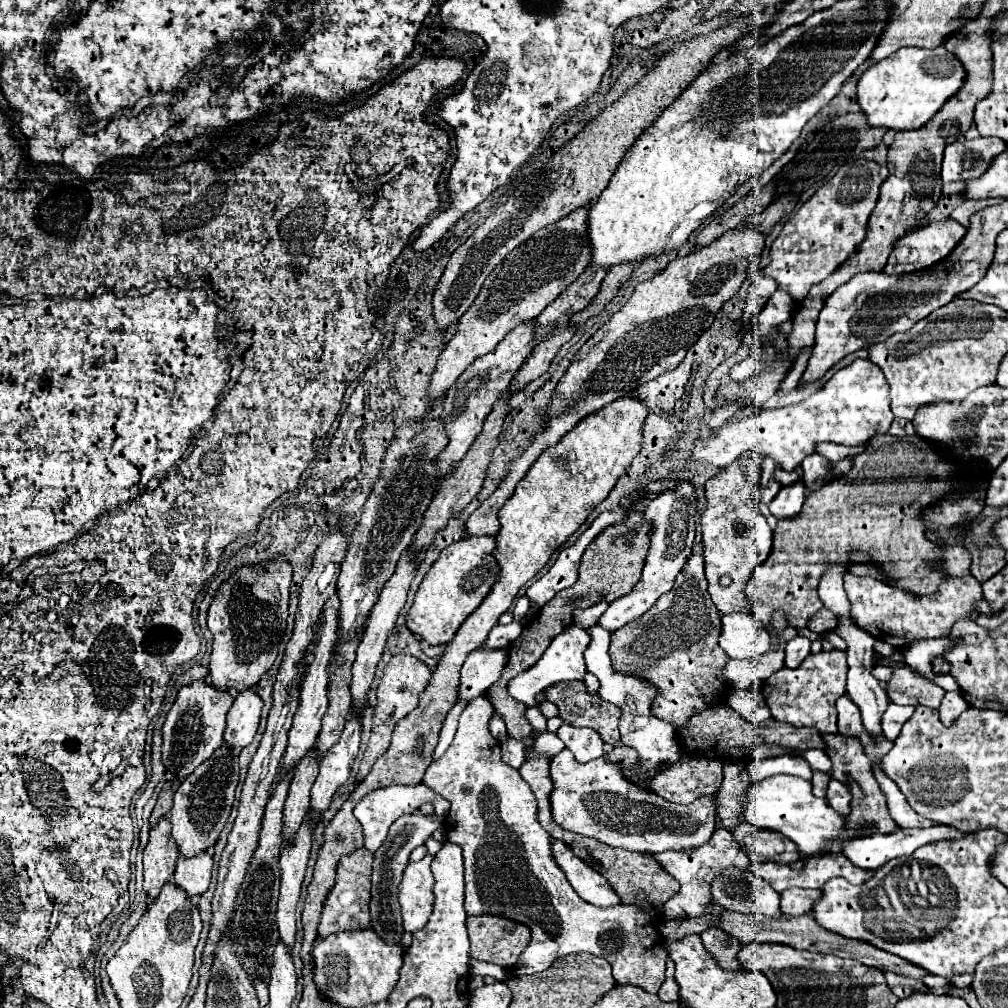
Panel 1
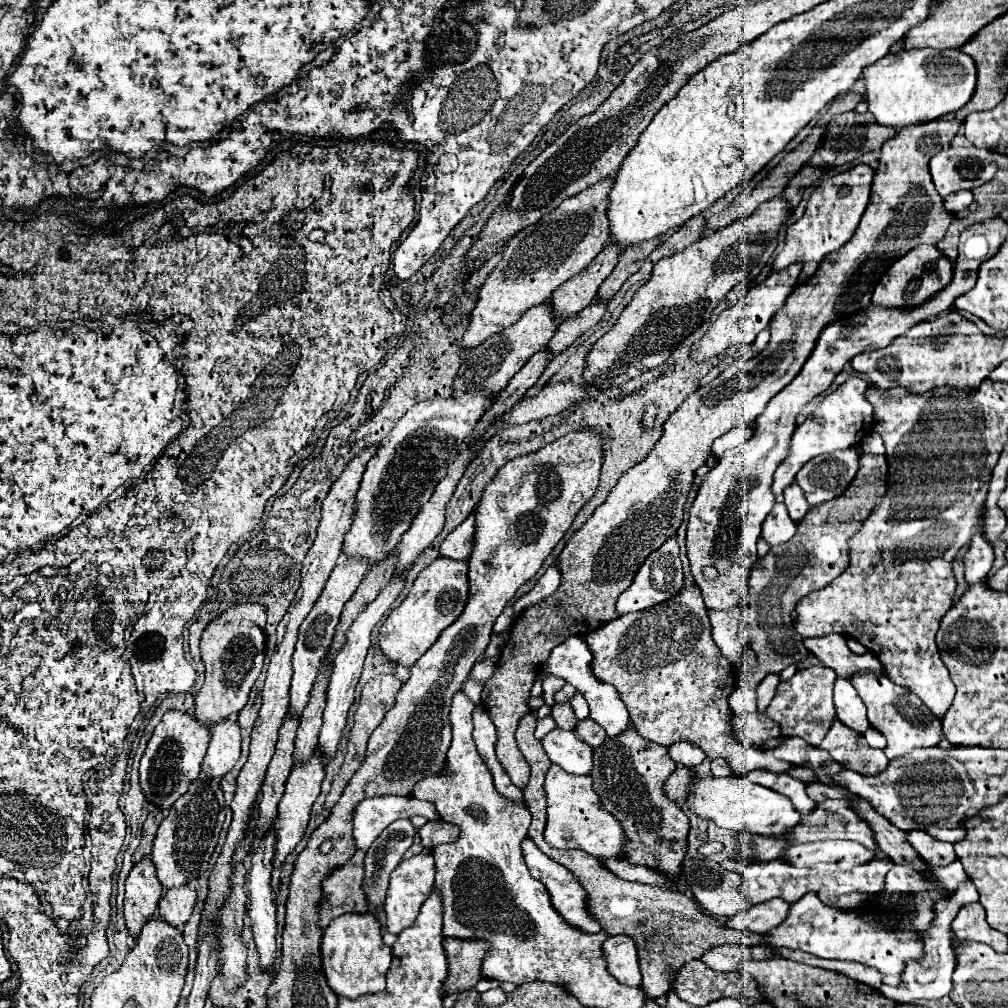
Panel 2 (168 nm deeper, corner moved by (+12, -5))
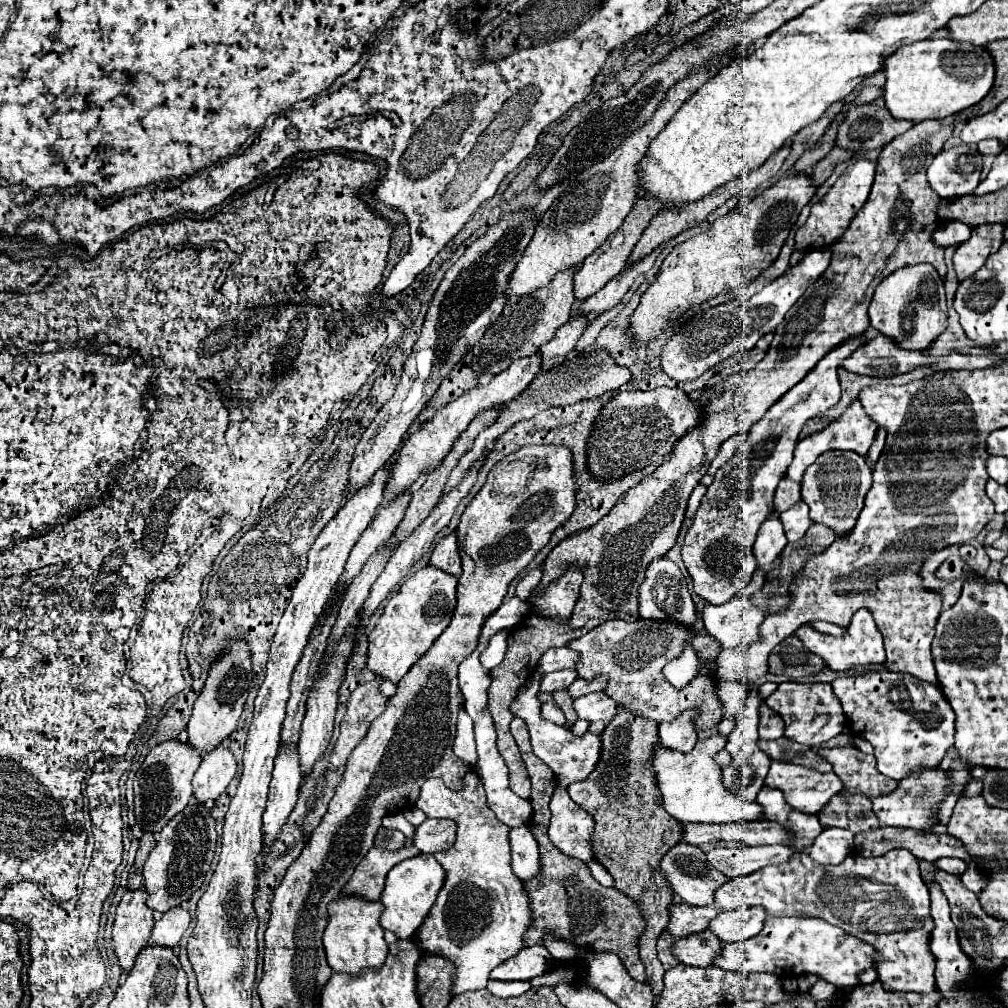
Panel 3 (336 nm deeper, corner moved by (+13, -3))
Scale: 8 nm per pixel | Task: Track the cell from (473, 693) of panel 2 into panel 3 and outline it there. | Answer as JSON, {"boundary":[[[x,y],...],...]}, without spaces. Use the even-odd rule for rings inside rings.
{"boundary":[[[505,629],[499,631],[497,635],[491,637],[487,649],[481,653],[481,665],[487,671],[493,669],[493,667],[497,667],[503,661],[503,655],[505,655],[505,649],[507,649],[507,637],[509,637],[509,633]]]}

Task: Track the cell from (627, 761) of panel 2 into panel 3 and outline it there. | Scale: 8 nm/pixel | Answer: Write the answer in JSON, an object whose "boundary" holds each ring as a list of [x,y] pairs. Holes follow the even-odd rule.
{"boundary":[[[617,707],[617,715],[609,721],[601,733],[603,753],[595,771],[585,779],[569,785],[571,799],[591,813],[595,821],[591,851],[597,863],[601,863],[613,877],[615,889],[635,899],[647,921],[644,933],[639,937],[640,958],[646,968],[647,982],[655,997],[663,990],[665,970],[657,959],[657,937],[667,925],[667,907],[673,903],[673,891],[659,871],[661,857],[681,841],[681,823],[671,819],[659,805],[659,791],[651,769],[651,753],[657,745],[657,725],[645,717],[635,717],[627,707]]]}

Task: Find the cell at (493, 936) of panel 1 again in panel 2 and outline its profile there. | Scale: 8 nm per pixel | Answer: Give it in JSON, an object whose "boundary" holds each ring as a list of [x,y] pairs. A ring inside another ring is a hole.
{"boundary":[[[444,939],[444,949],[450,963],[446,995],[474,987],[482,979],[480,961],[488,955],[488,943],[476,939]]]}

